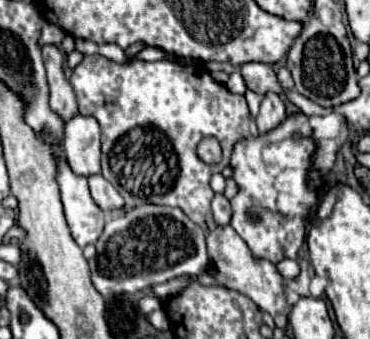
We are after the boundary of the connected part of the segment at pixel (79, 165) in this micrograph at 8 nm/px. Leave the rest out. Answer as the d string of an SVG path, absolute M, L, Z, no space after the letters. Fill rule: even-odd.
M75 115L65 123L63 149L67 161L75 173L85 177L101 173L99 155L101 155L101 129L95 117Z

